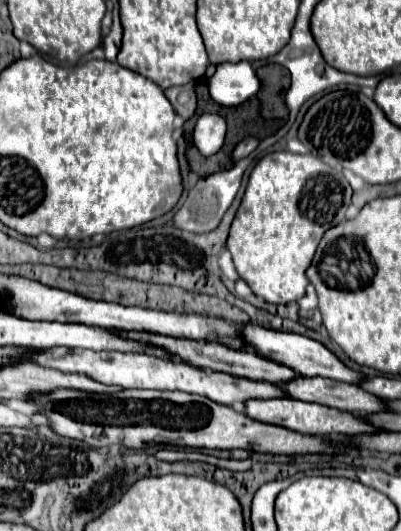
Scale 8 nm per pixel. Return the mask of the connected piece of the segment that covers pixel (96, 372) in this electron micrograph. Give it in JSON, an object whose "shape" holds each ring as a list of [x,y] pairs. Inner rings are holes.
{"shape":[[[47,349],[47,357],[43,361],[37,361],[39,365],[55,367],[63,373],[83,373],[99,383],[107,385],[119,385],[123,389],[171,389],[171,391],[185,391],[203,395],[215,403],[221,405],[235,405],[245,403],[249,399],[277,399],[277,397],[289,397],[279,385],[267,383],[267,381],[251,381],[243,377],[233,377],[229,373],[219,371],[205,371],[191,367],[183,361],[163,361],[157,357],[147,355],[135,355],[135,353],[115,353],[115,351],[89,351],[89,349]]]}

